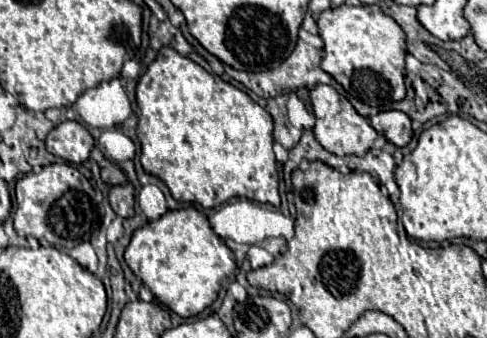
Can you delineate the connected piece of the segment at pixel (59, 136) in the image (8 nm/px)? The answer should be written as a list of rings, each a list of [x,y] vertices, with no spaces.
[[[63,121],[47,135],[47,151],[75,165],[89,159],[93,145],[93,137],[77,121]]]

